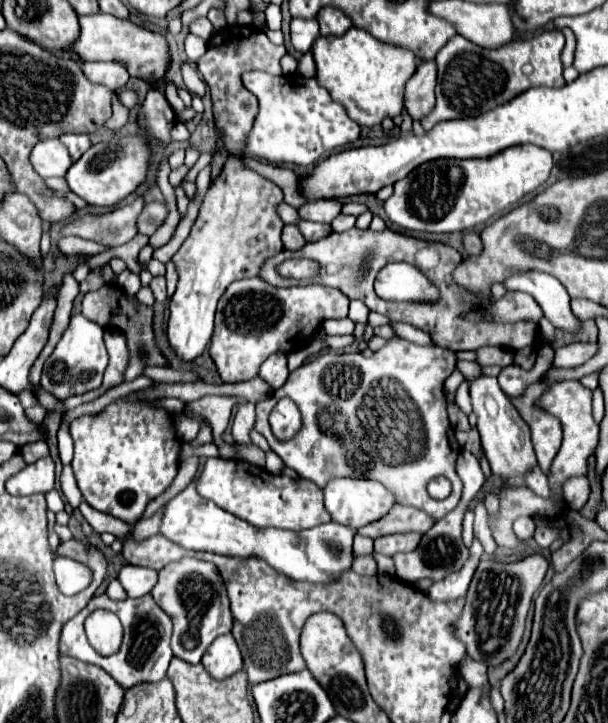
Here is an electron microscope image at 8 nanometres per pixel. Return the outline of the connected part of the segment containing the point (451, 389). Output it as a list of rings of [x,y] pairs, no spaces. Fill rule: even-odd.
[[[455,370],[447,380],[445,380],[445,384],[443,384],[443,394],[445,394],[445,400],[447,400],[447,404],[453,404],[455,402],[455,392],[457,392],[457,388],[459,388],[459,384],[465,380],[465,376],[459,372],[459,370]]]

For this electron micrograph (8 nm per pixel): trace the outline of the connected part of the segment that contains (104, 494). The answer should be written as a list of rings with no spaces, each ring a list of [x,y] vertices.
[[[115,400],[97,416],[81,416],[71,422],[69,432],[75,442],[71,468],[83,500],[105,514],[117,518],[141,518],[145,506],[163,494],[173,482],[179,464],[179,440],[167,428],[165,410],[143,406],[141,402]]]

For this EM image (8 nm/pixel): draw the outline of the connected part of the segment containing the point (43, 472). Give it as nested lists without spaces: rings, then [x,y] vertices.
[[[51,456],[39,458],[35,464],[25,466],[17,474],[13,474],[5,488],[13,496],[27,496],[33,492],[47,494],[55,484],[55,462]]]

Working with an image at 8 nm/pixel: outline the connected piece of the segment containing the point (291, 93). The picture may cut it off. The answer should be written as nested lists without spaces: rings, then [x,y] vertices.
[[[245,72],[243,84],[259,100],[259,114],[247,134],[247,152],[251,158],[269,164],[311,166],[337,146],[359,138],[359,124],[353,122],[345,108],[319,86],[317,78],[305,78],[299,72],[291,76],[273,76],[267,72]]]

